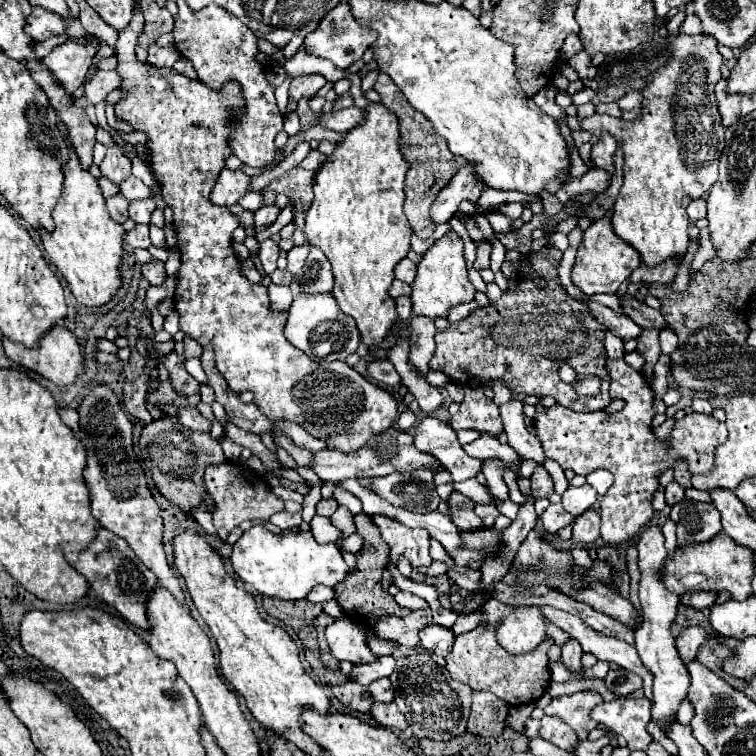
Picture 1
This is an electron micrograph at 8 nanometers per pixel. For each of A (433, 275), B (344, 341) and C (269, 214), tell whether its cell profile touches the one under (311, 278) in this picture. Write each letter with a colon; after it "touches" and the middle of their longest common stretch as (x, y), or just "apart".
A: apart
B: touches (312, 294)
C: apart

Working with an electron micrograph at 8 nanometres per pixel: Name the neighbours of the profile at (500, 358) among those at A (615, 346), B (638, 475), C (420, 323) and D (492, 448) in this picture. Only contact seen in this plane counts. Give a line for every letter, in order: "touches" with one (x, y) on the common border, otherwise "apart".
A: touches (603, 344)
B: touches (579, 411)
C: touches (434, 350)
D: apart

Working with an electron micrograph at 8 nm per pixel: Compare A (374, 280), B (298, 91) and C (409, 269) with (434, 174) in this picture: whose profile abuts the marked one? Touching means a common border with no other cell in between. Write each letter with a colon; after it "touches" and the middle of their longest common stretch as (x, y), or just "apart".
A: touches (404, 162)
B: apart
C: apart

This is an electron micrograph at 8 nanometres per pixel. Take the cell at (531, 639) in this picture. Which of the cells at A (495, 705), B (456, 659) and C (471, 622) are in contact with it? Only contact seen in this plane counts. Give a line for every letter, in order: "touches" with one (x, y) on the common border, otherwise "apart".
A: apart
B: touches (504, 647)
C: apart

